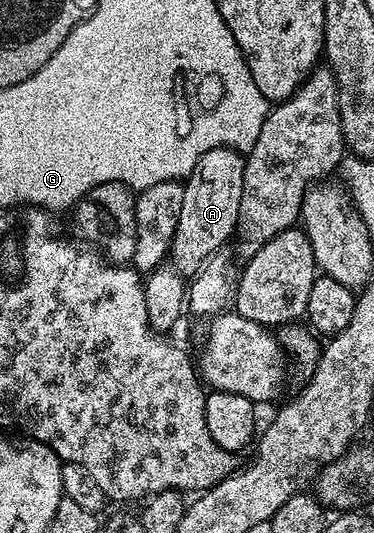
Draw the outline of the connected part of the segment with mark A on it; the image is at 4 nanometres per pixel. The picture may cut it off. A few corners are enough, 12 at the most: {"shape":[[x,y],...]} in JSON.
{"shape":[[212,149],[183,184],[171,265],[192,278],[241,219],[245,157]]}

